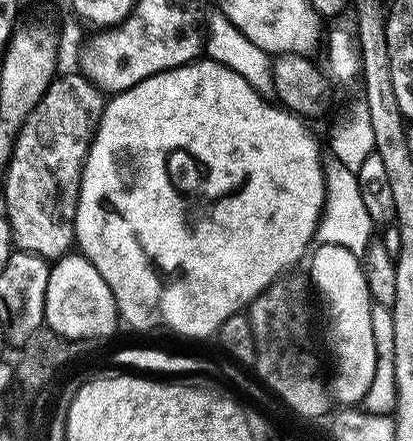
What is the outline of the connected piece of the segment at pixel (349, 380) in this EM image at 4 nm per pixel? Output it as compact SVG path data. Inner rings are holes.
M323 243L317 244L316 254L312 257L312 281L317 285L318 288L324 292L324 301L328 304L328 317L332 320L332 349L336 352L336 389L334 385L334 397L336 397L341 402L341 406L350 407L353 406L358 401L361 402L371 387L371 381L374 379L375 375L375 365L376 365L376 353L375 353L375 343L374 343L374 332L371 326L371 309L374 304L370 291L366 287L366 275L364 274L364 266L361 260L357 257L357 254L351 253L346 247L338 247L337 245L326 245Z

